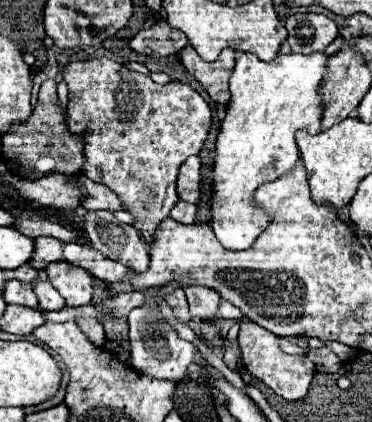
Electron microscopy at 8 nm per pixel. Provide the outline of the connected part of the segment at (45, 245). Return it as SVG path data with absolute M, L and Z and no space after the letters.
M42 236L42 238L34 238L34 254L30 258L30 266L34 266L36 270L48 266L50 262L56 260L64 260L62 256L62 242L58 242L56 238L50 236Z

